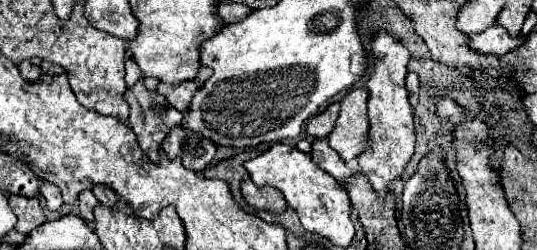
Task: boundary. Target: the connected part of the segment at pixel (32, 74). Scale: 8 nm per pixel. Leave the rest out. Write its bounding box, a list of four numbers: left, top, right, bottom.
[17,61,41,81]

